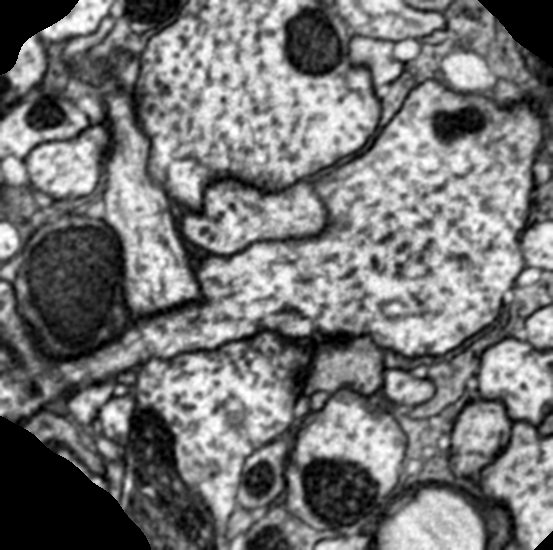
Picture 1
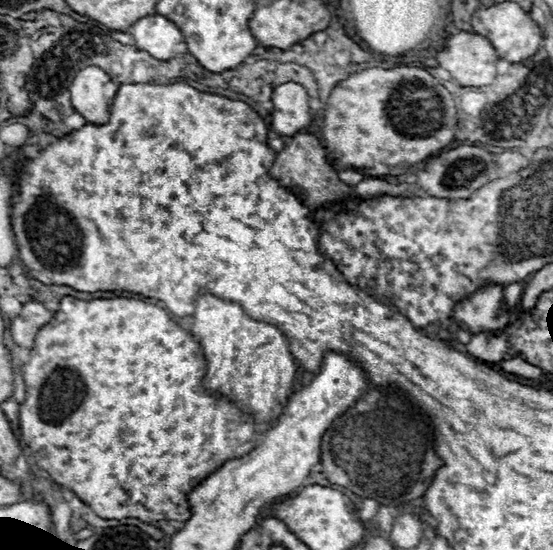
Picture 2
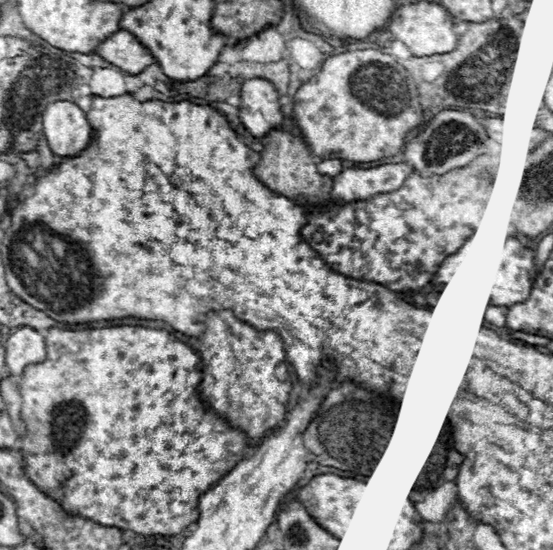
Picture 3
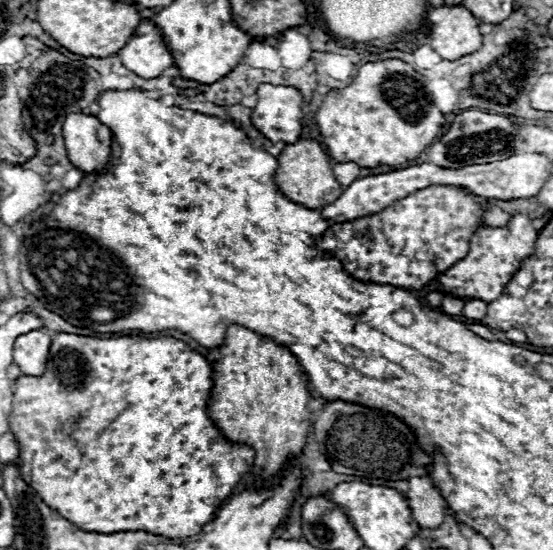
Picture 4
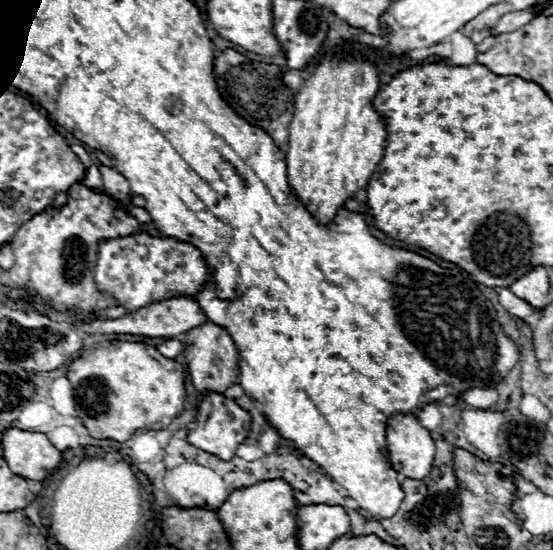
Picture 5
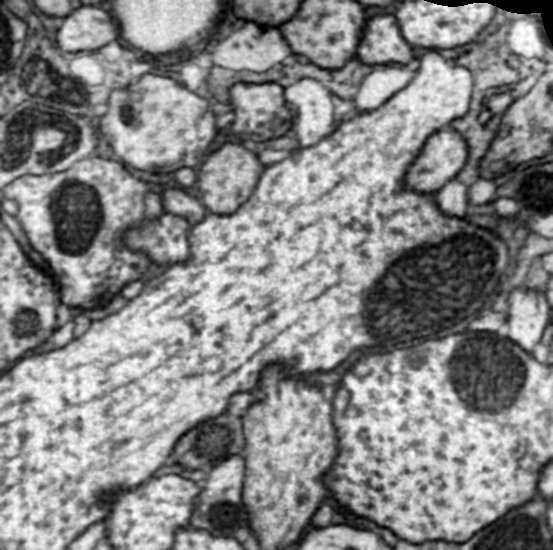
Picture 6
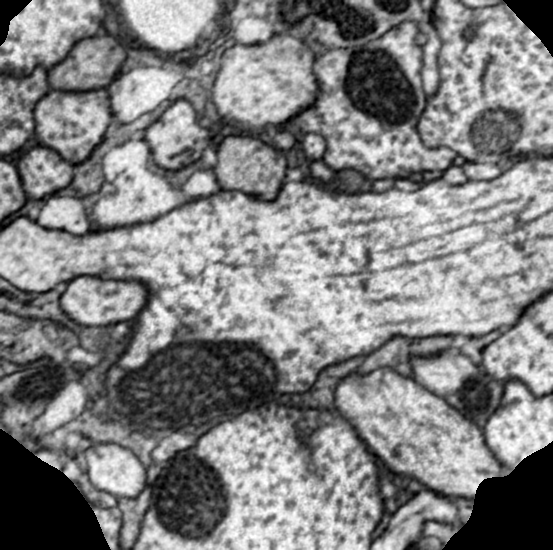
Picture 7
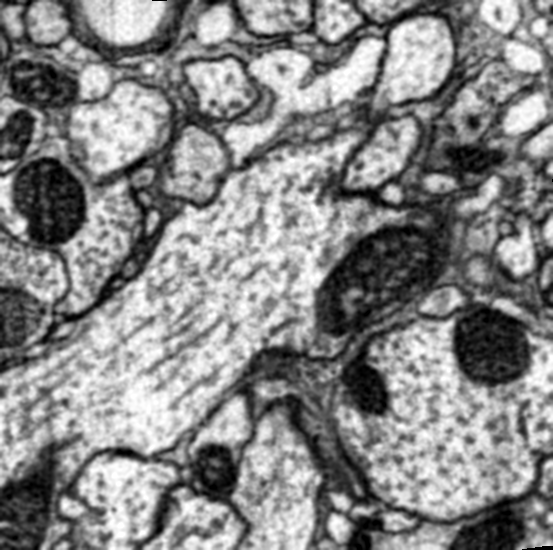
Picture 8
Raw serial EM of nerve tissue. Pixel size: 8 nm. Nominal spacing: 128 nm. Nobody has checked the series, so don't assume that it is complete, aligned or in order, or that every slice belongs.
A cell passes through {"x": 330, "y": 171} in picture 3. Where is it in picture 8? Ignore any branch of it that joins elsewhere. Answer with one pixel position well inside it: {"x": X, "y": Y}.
{"x": 142, "y": 179}

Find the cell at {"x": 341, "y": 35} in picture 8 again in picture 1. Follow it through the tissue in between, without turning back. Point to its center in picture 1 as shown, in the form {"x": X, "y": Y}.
{"x": 548, "y": 327}

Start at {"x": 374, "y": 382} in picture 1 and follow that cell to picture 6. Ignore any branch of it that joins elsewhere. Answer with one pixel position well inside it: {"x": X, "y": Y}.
{"x": 228, "y": 178}

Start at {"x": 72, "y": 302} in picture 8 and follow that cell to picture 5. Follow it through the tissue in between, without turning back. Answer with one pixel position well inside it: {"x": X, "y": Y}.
{"x": 55, "y": 251}

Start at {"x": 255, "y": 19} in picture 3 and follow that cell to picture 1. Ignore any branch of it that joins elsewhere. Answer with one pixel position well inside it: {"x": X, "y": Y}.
{"x": 480, "y": 432}

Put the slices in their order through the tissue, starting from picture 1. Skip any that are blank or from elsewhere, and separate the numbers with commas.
1, 2, 3, 4, 5, 6, 7, 8

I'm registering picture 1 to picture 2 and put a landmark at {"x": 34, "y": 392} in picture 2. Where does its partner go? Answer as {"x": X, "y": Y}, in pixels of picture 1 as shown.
{"x": 331, "y": 19}

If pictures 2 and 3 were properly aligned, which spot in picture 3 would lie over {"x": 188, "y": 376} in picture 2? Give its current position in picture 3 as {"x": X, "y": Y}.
{"x": 193, "y": 384}

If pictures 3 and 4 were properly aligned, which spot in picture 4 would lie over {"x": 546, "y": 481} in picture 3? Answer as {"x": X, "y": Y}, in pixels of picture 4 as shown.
{"x": 539, "y": 479}

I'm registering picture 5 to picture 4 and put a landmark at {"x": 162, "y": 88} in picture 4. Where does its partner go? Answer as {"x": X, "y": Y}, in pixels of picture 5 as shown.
{"x": 329, "y": 488}

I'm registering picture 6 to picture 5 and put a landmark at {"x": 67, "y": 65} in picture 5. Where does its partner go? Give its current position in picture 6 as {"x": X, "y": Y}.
{"x": 13, "y": 412}

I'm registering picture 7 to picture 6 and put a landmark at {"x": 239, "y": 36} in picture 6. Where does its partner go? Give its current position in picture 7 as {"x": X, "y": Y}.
{"x": 136, "y": 78}

